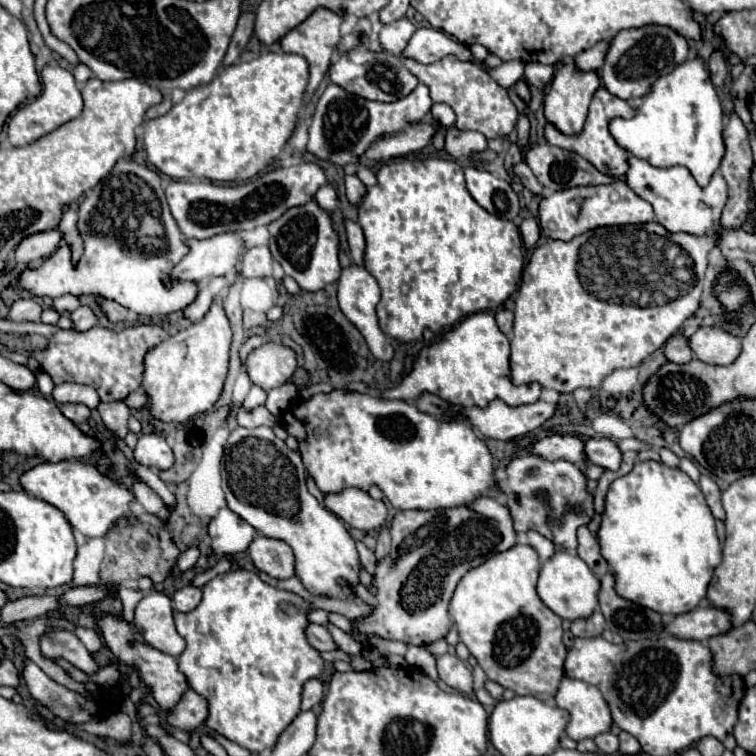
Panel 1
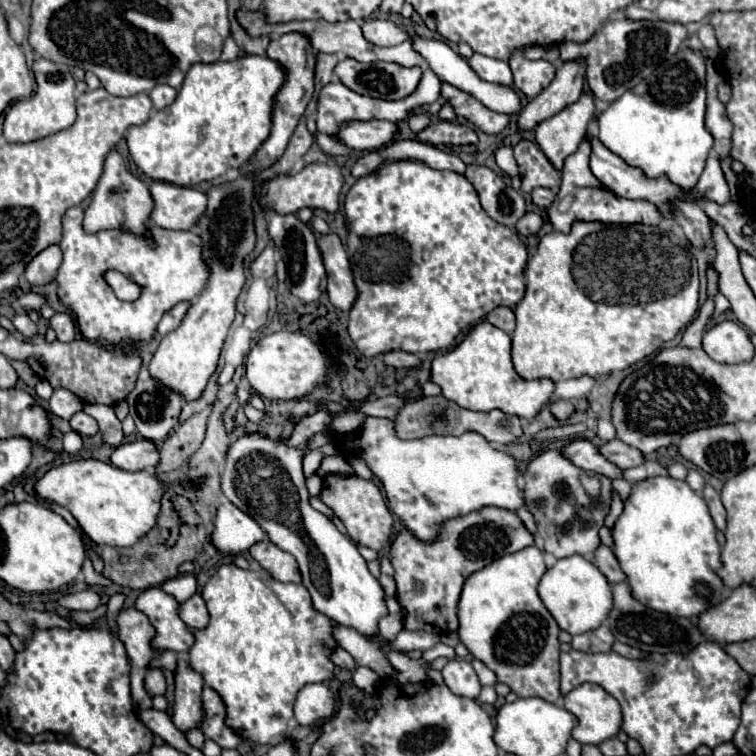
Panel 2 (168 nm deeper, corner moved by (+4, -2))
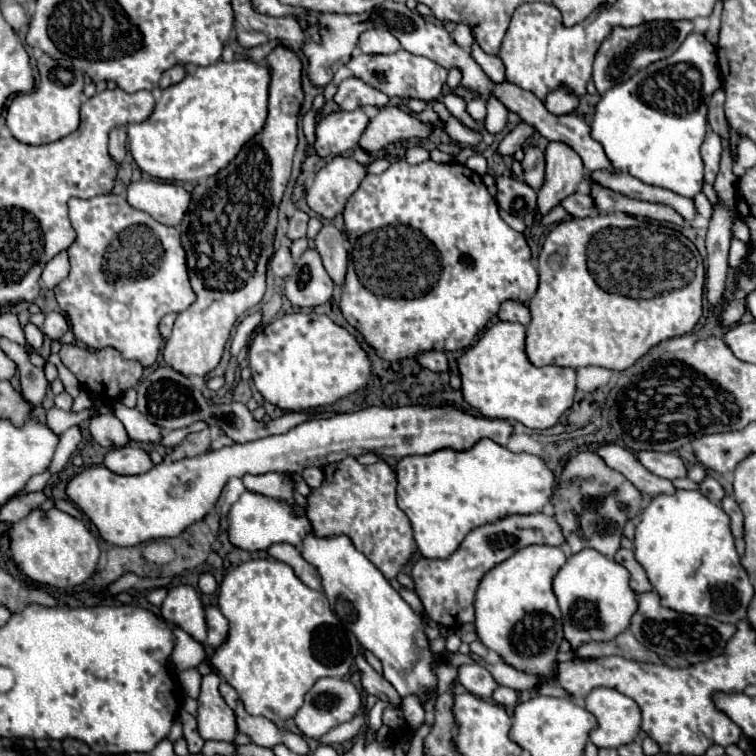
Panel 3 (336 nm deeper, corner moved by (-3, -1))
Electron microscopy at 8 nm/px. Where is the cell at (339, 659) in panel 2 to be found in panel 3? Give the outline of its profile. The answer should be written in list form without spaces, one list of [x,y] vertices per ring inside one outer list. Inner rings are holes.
[[[356,655],[354,663],[360,671],[362,687],[366,689],[366,693],[372,693],[372,695],[380,697],[382,701],[390,701],[392,705],[400,705],[400,695],[394,691],[394,687],[380,673],[376,673],[362,655]]]

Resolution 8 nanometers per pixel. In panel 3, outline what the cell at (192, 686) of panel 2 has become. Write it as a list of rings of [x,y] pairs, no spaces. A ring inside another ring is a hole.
[[[212,671],[202,677],[200,695],[198,695],[198,731],[204,741],[234,741],[236,737],[236,723],[234,723],[234,711],[226,707],[224,699],[218,693],[220,679]]]

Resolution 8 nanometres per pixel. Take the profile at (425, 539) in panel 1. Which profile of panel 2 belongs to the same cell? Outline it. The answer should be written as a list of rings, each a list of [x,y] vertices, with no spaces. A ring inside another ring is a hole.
[[[483,508],[467,516],[453,518],[447,522],[435,542],[419,542],[401,530],[401,534],[391,544],[391,564],[395,568],[397,600],[405,610],[405,628],[433,628],[435,632],[457,632],[457,604],[463,590],[463,582],[477,570],[485,568],[489,562],[527,548],[535,542],[535,536],[525,528],[521,518],[503,508]]]

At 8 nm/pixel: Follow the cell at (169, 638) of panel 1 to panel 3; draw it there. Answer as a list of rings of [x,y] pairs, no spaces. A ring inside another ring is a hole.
[[[190,585],[172,587],[160,607],[160,615],[164,621],[184,629],[194,641],[198,643],[206,641],[204,605]]]

